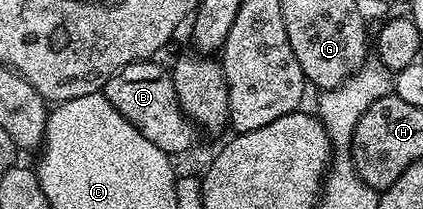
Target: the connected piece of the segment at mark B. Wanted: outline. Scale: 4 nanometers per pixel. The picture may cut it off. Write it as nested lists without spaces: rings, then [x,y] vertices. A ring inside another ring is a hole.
[[[154,59],[138,60],[132,64],[127,64],[118,72],[113,74],[107,80],[101,89],[101,95],[106,98],[109,103],[116,108],[122,116],[129,122],[133,122],[133,126],[137,126],[137,130],[141,130],[141,134],[145,134],[145,138],[149,138],[149,142],[153,142],[153,146],[157,146],[162,152],[168,154],[176,154],[175,152],[187,152],[191,148],[191,143],[195,140],[196,125],[187,119],[187,115],[181,110],[181,106],[177,102],[177,90],[171,81],[170,71],[161,65],[155,64]]]

